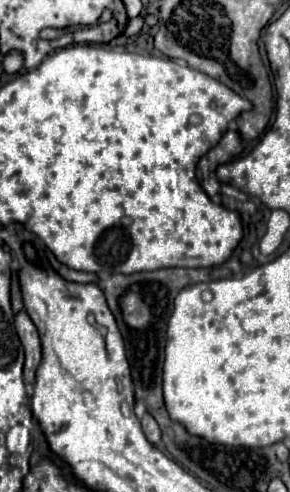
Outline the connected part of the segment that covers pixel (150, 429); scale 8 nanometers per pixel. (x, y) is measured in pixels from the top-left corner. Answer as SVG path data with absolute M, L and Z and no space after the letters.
M146 412L142 416L142 430L146 434L146 438L152 442L152 444L158 444L160 442L160 426L158 422L154 420L154 416L150 412Z

